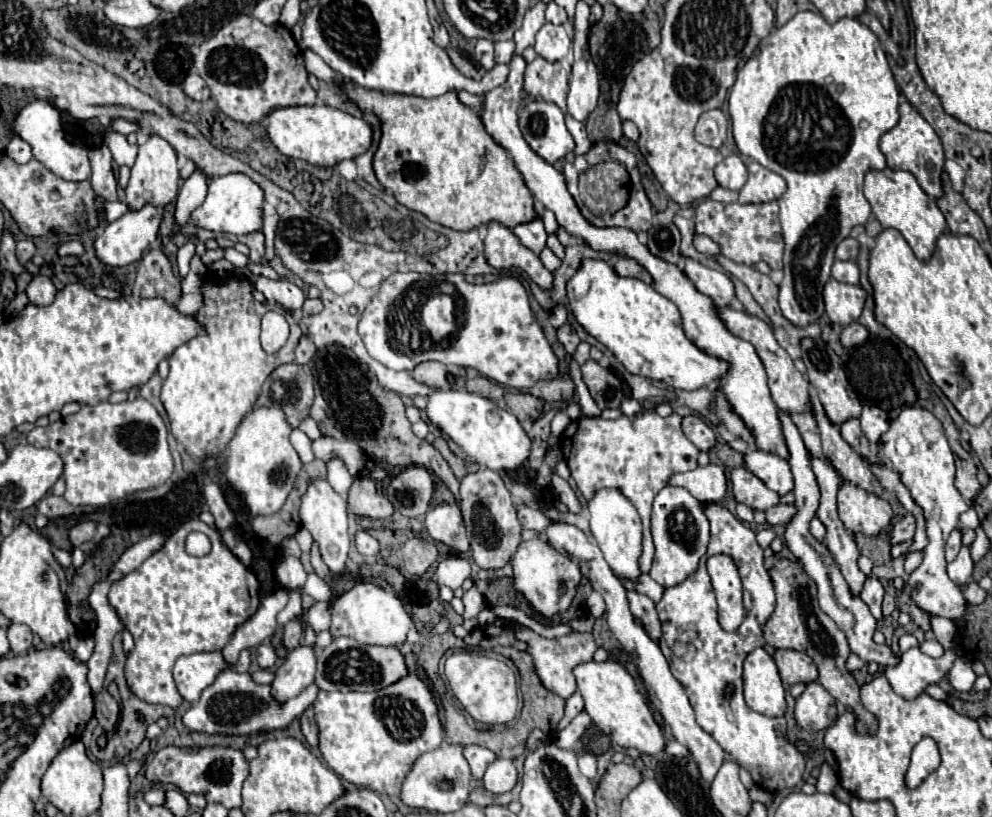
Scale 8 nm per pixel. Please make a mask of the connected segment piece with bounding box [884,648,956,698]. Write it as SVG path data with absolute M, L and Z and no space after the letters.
M910 648L900 656L896 668L884 668L884 676L896 694L916 698L928 684L940 682L940 678L950 670L954 658L954 650L948 650L942 658L930 658L920 648Z

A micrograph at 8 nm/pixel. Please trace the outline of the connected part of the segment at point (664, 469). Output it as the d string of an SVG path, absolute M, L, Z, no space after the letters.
M648 408L640 410L632 418L620 416L616 420L604 420L598 416L572 420L560 438L570 474L586 500L590 500L598 488L618 488L636 506L644 524L644 546L638 560L644 574L650 572L654 558L654 544L650 536L650 510L654 496L666 486L674 472L686 472L698 466L696 460L700 450L684 436L680 422L682 418L678 414L662 418L656 410Z

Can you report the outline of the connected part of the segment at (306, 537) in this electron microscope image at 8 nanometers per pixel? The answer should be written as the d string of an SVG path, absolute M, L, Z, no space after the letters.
M300 528L298 534L294 534L294 538L298 540L300 544L300 550L302 550L302 556L300 556L300 562L306 562L306 570L310 570L310 548L312 548L312 536L306 528Z

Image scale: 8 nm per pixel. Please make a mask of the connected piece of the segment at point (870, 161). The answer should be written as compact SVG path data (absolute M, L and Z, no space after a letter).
M808 10L798 12L786 26L776 28L770 36L766 36L760 42L760 46L756 48L754 56L738 72L738 78L736 78L736 82L730 90L730 98L728 98L728 112L730 112L730 118L732 118L732 132L734 132L736 146L738 146L740 154L760 162L762 166L780 174L788 182L788 190L778 198L780 224L782 224L784 242L786 242L786 246L784 246L784 280L780 284L780 308L782 308L782 314L796 326L806 326L810 322L820 320L820 316L824 314L822 288L830 280L830 268L834 264L836 246L844 238L848 238L850 230L856 224L866 224L866 220L872 216L870 204L862 194L864 178L870 170L884 170L886 168L886 160L884 160L884 154L878 148L878 140L884 132L888 132L898 122L898 98L900 98L900 90L898 90L896 80L892 76L892 70L888 66L886 52L884 52L880 40L876 38L876 34L866 24L862 24L856 18L842 18L834 24L828 24L818 12L808 12Z

